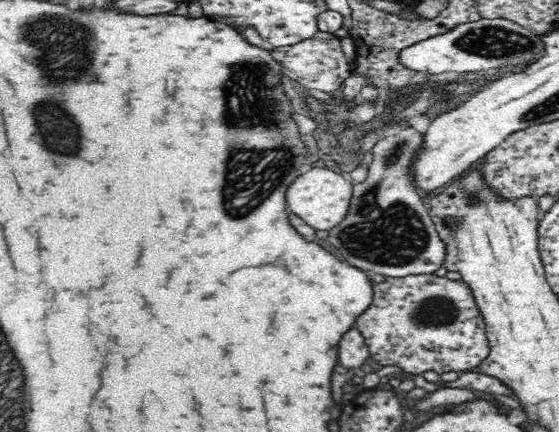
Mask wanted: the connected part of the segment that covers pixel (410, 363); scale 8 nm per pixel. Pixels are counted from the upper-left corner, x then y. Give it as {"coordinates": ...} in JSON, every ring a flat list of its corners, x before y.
{"coordinates":[[415,274,387,278,372,285,371,305,357,317,370,356,382,367,397,365,402,371,458,373,472,371,490,352,486,323,477,308,470,287,461,280,436,274]]}

